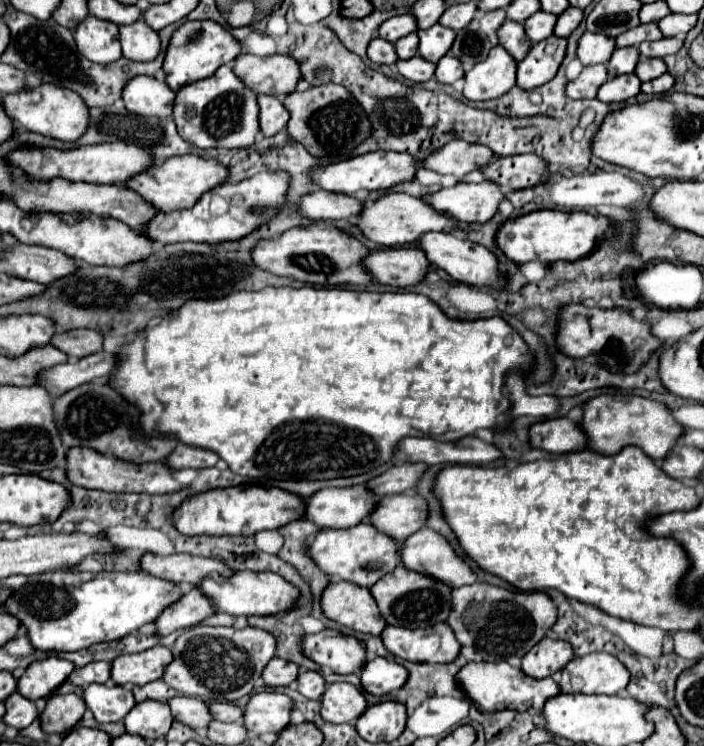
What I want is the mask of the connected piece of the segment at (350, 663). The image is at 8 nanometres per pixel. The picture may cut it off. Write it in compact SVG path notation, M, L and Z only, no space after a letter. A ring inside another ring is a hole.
M324 629L300 639L302 653L320 667L330 667L334 673L358 673L366 661L364 645L334 629Z

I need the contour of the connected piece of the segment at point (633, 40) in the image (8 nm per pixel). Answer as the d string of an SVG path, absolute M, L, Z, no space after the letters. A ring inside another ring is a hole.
M656 23L638 25L632 31L624 31L622 35L618 35L616 47L630 47L630 45L638 45L642 41L656 41L656 39L662 39L662 33L658 31Z

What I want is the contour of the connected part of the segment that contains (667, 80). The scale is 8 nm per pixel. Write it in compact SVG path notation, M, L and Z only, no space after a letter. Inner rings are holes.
M664 73L664 75L660 75L660 77L652 79L652 81L646 81L646 83L642 83L642 91L644 91L644 93L662 95L662 93L670 91L670 87L672 87L672 85L674 85L674 79L672 79L672 75L670 75L670 73Z

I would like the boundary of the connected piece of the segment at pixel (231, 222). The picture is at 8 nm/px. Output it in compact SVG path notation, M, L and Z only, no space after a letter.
M258 173L240 183L222 183L210 191L206 191L192 207L178 209L170 213L158 211L146 223L146 235L156 243L168 245L178 241L204 241L204 243L222 243L236 241L248 235L254 227L270 221L284 199L288 189L286 173Z

